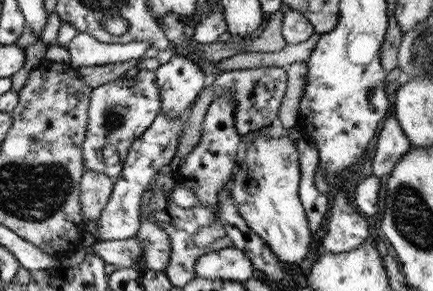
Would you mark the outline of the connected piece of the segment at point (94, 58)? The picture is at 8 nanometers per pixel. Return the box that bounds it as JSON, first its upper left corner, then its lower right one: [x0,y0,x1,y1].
[66,32,151,70]

